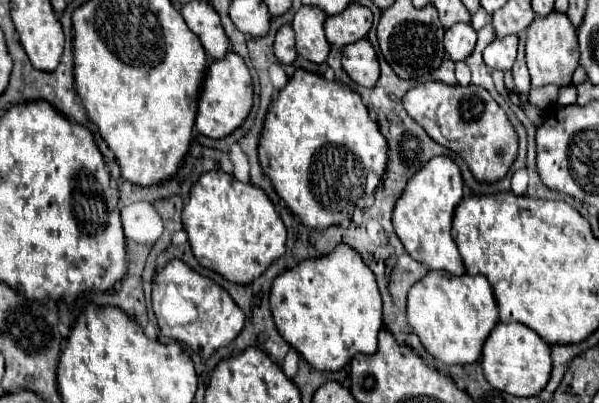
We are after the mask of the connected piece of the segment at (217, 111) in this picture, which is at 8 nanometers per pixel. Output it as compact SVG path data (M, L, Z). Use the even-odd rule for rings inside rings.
M229 52L221 62L213 62L205 74L201 92L203 94L199 96L199 110L195 120L197 130L215 140L235 132L247 120L253 106L253 82L243 58L235 52Z

